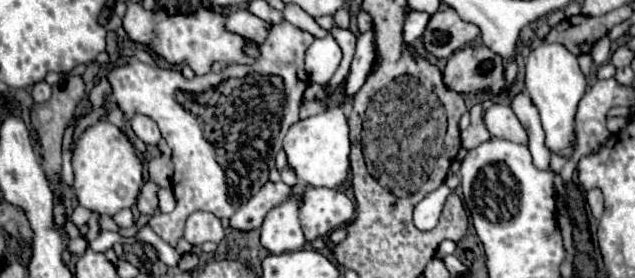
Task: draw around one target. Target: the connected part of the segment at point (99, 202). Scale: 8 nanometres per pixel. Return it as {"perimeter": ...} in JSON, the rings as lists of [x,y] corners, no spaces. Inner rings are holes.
{"perimeter":[[[106,118],[90,126],[80,136],[72,156],[72,168],[76,176],[74,190],[78,204],[108,216],[114,216],[122,208],[130,208],[136,202],[136,196],[144,184],[144,166],[138,158],[134,144],[118,126],[114,126]]]}

